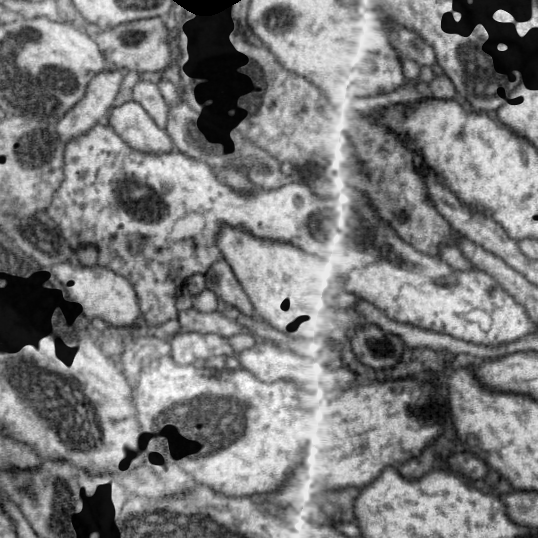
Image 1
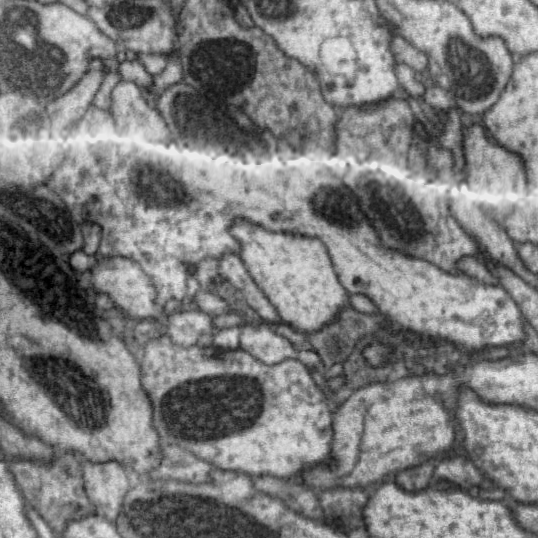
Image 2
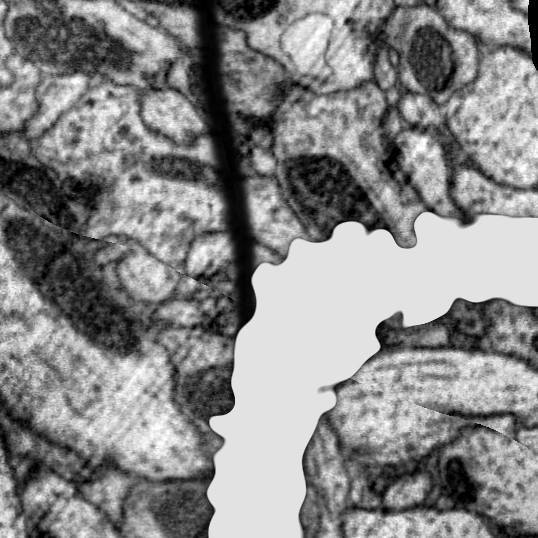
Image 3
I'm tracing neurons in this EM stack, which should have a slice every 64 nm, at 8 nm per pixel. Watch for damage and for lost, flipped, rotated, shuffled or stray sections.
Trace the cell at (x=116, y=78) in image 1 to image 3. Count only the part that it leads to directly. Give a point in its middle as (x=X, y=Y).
(x=58, y=93)

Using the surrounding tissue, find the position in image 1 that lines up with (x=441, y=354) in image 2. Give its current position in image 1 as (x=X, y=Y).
(x=438, y=349)

